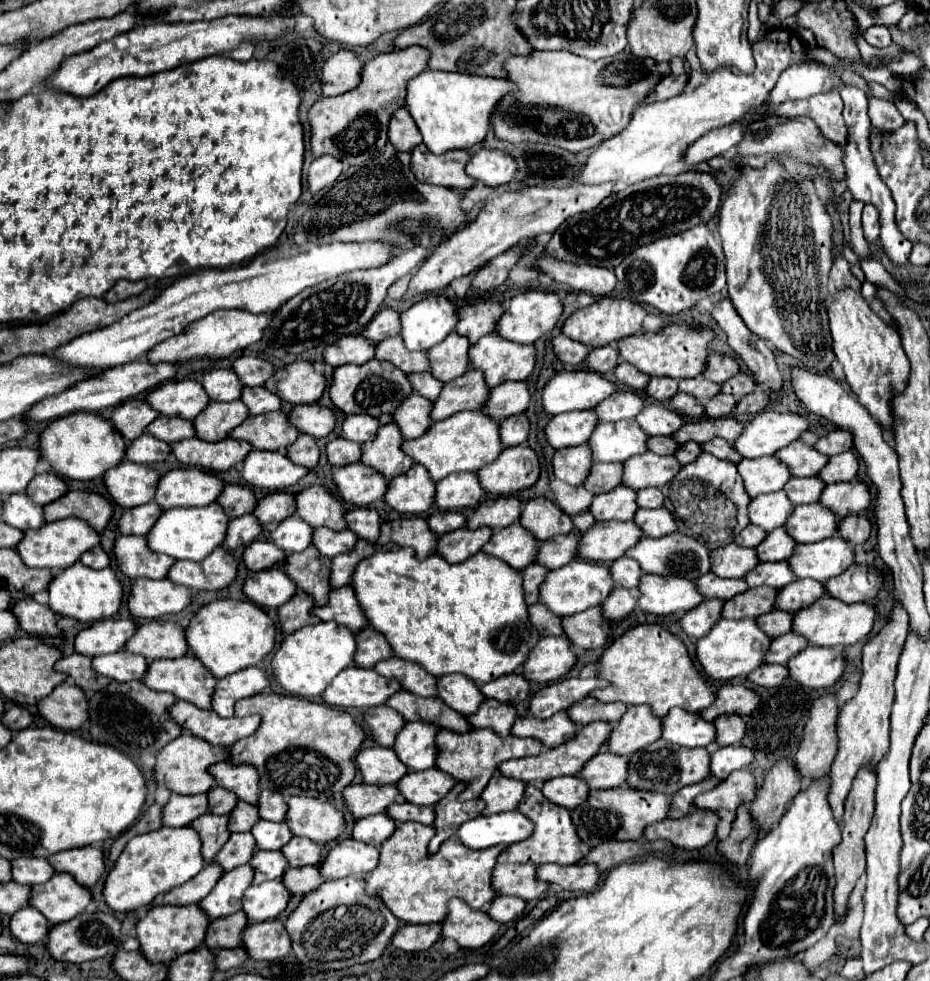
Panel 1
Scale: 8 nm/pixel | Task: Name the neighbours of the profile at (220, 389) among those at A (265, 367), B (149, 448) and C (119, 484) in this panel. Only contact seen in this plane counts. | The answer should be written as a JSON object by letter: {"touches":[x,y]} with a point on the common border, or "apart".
{"A":{"touches":[236,375]},"B":"apart","C":"apart"}

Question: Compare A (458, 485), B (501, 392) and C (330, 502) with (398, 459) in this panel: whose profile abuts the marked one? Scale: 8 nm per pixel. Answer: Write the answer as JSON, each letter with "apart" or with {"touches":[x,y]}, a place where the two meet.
{"A":"apart","B":"apart","C":"apart"}

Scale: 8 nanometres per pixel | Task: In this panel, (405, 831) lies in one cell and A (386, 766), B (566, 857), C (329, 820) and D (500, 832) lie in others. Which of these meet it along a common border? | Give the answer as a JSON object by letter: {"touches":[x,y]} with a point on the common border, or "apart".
{"A":"apart","B":{"touches":[499,853]},"C":"apart","D":{"touches":[476,849]}}

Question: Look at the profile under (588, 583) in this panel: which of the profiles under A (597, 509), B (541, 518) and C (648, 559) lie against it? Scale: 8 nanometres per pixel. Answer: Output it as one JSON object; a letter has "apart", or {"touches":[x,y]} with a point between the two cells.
{"A":"apart","B":"apart","C":"apart"}

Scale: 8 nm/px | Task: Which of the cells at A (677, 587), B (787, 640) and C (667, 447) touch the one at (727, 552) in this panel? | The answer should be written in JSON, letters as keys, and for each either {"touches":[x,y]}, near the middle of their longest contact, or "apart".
{"A":"apart","B":"apart","C":"apart"}

